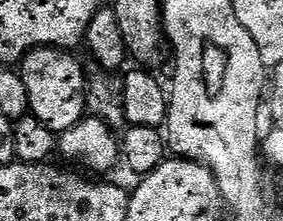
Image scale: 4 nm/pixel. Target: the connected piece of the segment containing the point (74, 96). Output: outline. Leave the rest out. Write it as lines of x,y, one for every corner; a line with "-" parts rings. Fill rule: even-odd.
40,45
31,49
21,62
21,76
25,91
29,91
30,116
36,117
56,135
72,129
87,113
87,79
85,65
75,58
74,52

